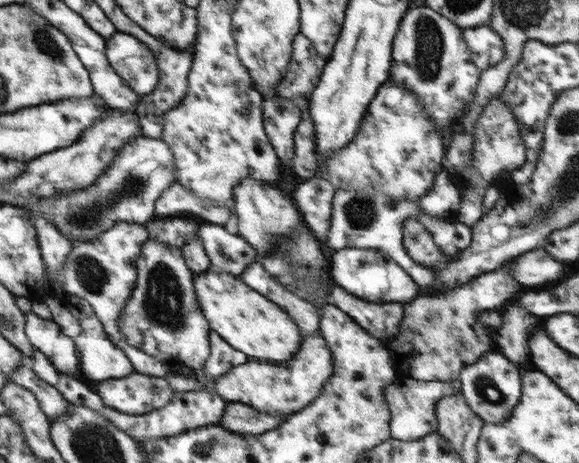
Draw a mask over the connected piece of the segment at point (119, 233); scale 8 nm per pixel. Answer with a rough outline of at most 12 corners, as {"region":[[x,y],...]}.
{"region":[[116,221],[75,245],[59,278],[87,299],[140,375],[171,372],[117,326],[137,282],[145,225]]}

